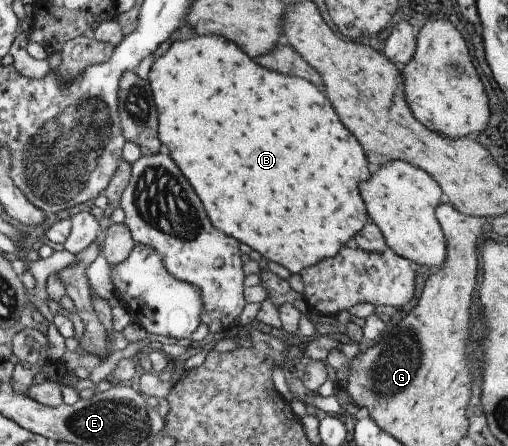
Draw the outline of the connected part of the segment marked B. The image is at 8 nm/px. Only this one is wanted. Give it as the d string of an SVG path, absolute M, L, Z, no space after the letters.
M196 35L194 38L174 41L164 54L153 61L146 79L157 110L158 140L163 149L164 146L168 148L166 152L176 162L176 166L200 199L214 228L236 239L238 243L243 242L250 246L251 250L256 250L260 256L278 263L291 274L299 273L303 268L308 268L319 260L333 257L347 240L364 228L368 216L359 196L358 182L366 180L369 173L366 169L365 154L362 154L363 148L360 148L356 138L340 124L338 116L330 108L324 94L318 92L313 84L303 78L272 72L254 64L246 54L242 54L234 46L232 41L228 42L220 35Z

